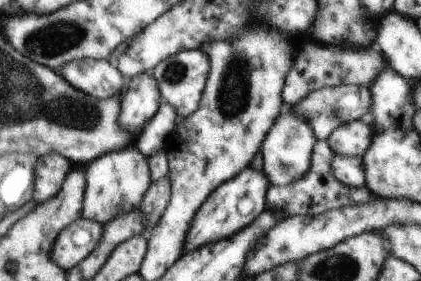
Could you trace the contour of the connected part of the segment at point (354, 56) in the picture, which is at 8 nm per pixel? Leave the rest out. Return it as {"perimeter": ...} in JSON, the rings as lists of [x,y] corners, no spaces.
{"perimeter":[[[304,40],[291,71],[285,78],[283,100],[285,107],[298,104],[306,94],[324,87],[335,87],[341,84],[366,86],[370,88],[374,78],[391,65],[383,56],[380,48],[374,44],[366,50],[349,51],[338,46],[322,46],[312,40]]]}

